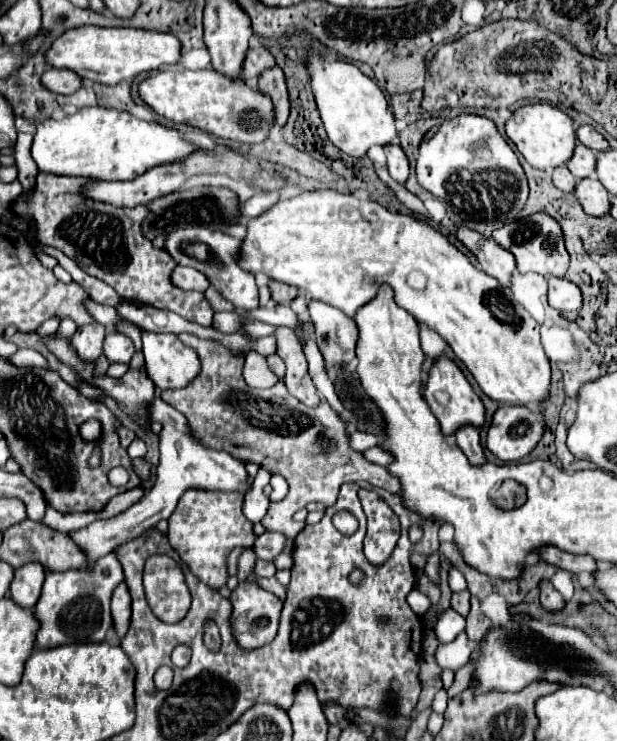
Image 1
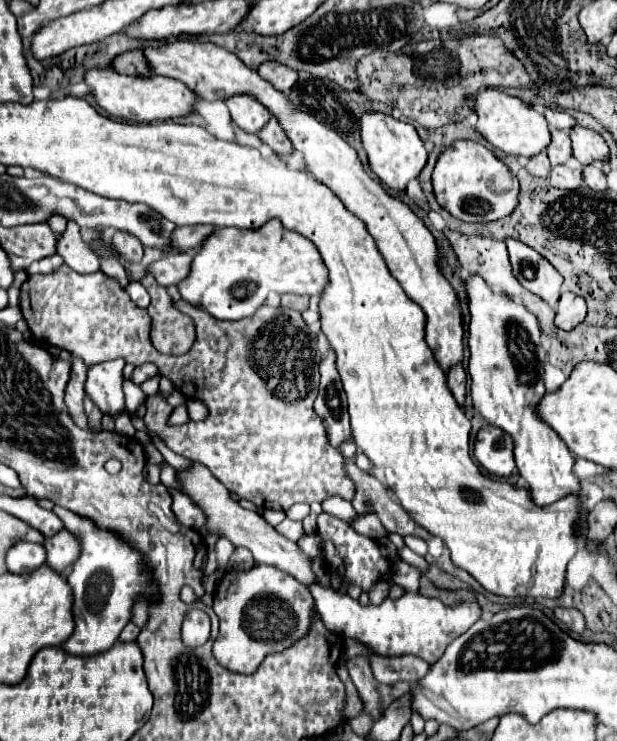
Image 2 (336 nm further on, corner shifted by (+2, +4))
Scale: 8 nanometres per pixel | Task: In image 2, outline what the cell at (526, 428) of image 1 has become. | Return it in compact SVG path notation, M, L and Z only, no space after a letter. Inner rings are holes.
M485 425L477 433L473 453L489 473L497 477L509 477L515 469L513 447L515 443L511 443L511 435L507 435L505 431L499 431L497 427Z

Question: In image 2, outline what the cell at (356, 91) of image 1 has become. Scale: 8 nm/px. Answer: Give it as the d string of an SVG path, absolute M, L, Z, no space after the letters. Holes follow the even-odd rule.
M369 111L361 117L359 133L361 133L361 145L369 159L369 167L381 179L381 183L385 183L391 189L405 189L405 185L411 179L419 177L421 169L427 163L427 151L413 125L379 111Z

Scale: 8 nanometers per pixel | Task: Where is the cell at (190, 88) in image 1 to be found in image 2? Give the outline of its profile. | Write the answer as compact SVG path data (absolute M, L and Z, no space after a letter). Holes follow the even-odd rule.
M107 67L87 71L85 81L91 87L91 93L95 95L99 107L103 107L109 115L137 123L187 117L195 111L195 103L199 99L193 91L187 91L187 87L183 87L183 83L179 83L177 79L167 79L161 75L151 75L151 79L143 79L139 75L121 75Z

